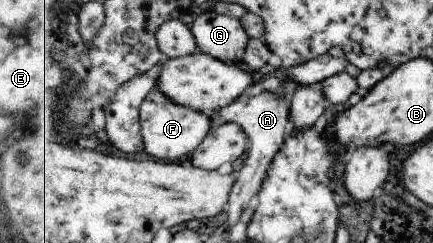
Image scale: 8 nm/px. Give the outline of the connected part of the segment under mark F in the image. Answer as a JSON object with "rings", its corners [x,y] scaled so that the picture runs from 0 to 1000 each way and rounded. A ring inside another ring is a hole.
{"rings":[[[370,362],[353,366],[323,436],[323,506],[335,626],[376,667],[420,667],[425,642],[446,634],[492,535],[492,506],[464,457],[411,432]]]}

